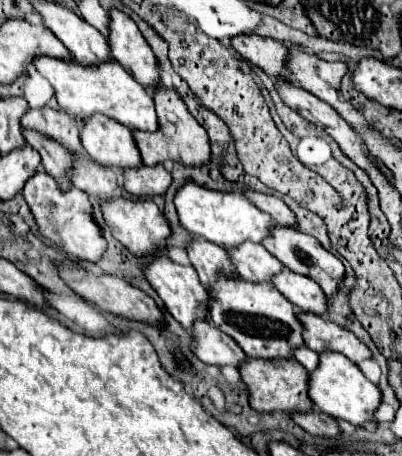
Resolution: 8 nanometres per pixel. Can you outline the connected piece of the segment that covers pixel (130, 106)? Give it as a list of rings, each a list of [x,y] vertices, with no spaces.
[[[35,55],[33,65],[53,85],[61,109],[73,109],[79,119],[85,119],[93,113],[103,113],[129,129],[157,131],[157,113],[151,93],[145,91],[145,87],[139,85],[115,59],[107,59],[95,67],[83,67],[81,63],[75,63],[75,59]]]

